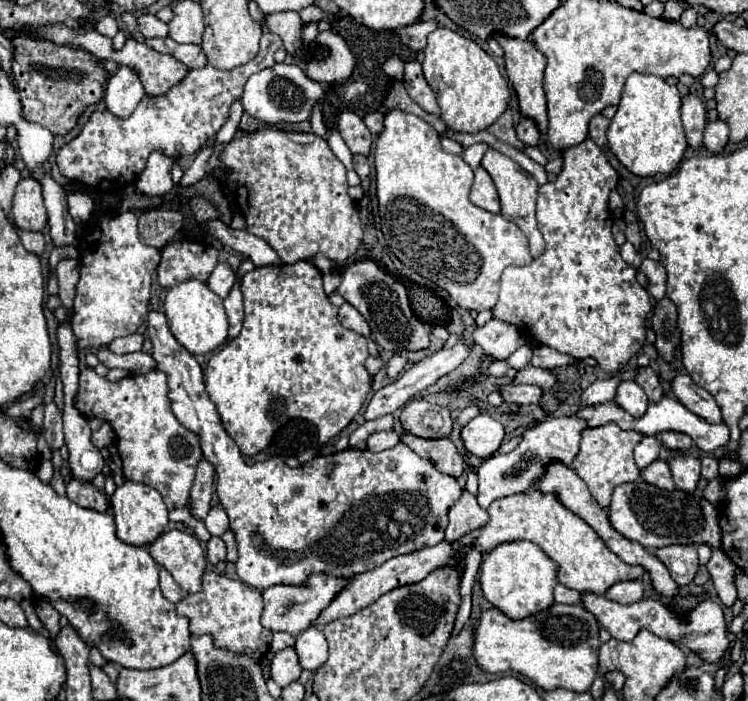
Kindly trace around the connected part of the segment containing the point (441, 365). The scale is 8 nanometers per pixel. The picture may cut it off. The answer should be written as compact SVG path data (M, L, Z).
M460 340L460 342L458 342L456 346L452 346L452 348L442 348L442 350L434 352L432 356L428 356L428 358L420 360L420 362L414 362L414 364L408 368L408 372L404 372L404 374L398 376L392 384L380 388L380 390L372 396L372 400L370 400L368 406L366 406L364 418L366 418L366 420L376 420L376 418L380 418L380 416L384 416L384 414L396 412L396 410L398 410L400 406L404 406L410 398L418 396L422 390L426 390L428 386L432 386L436 380L440 380L442 376L446 376L448 372L452 372L454 368L458 368L458 366L466 360L468 354L470 354L470 348L466 346L464 340Z

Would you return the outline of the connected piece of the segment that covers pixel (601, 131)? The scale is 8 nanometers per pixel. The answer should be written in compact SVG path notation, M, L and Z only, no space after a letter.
M596 114L592 120L590 120L590 132L588 132L588 136L602 148L602 146L606 146L606 130L608 130L608 124L610 124L610 120L606 118L606 116L602 116L602 114Z

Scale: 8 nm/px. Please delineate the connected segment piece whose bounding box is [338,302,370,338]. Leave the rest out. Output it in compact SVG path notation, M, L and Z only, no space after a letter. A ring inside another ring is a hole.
M344 302L342 306L340 306L340 312L338 312L338 318L340 318L340 322L346 326L346 328L350 328L350 330L354 330L354 332L358 332L358 334L362 334L362 336L370 336L370 328L368 328L368 322L362 318L362 314L352 306L352 304L348 304L348 302Z

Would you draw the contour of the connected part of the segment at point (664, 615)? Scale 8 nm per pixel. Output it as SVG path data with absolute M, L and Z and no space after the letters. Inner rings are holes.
M586 592L582 596L584 600L584 608L588 612L592 612L596 616L596 620L610 632L612 638L616 640L632 640L638 630L646 628L650 632L654 632L656 636L660 638L666 638L666 640L672 640L674 644L678 646L684 646L688 650L692 650L696 656L700 656L704 662L710 662L710 664L716 664L722 660L724 652L730 648L730 638L728 638L728 628L726 628L726 622L724 622L724 612L722 612L722 606L712 602L712 600L704 600L700 602L694 610L690 610L684 618L674 614L670 608L666 608L660 600L654 600L654 598L646 598L646 600L640 600L640 602L634 602L634 604L628 604L628 606L622 606L618 602L612 602L608 600L606 596L596 596L592 592Z

